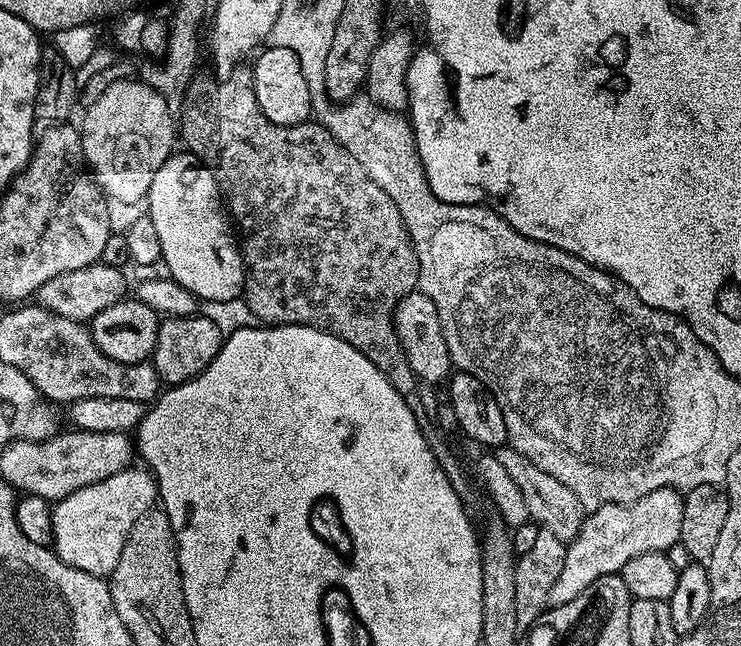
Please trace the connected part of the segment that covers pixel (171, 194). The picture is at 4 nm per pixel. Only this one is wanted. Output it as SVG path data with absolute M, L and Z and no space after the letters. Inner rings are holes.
M180 150L162 162L158 174L154 174L154 182L150 182L147 204L147 215L151 216L158 229L158 238L162 241L162 264L168 267L167 275L171 279L177 280L186 291L201 301L232 300L241 295L246 271L242 248L234 235L218 182L212 171L200 163L199 158L187 150Z

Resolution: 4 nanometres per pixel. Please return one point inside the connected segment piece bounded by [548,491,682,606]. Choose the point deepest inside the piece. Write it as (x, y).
(617, 533)

